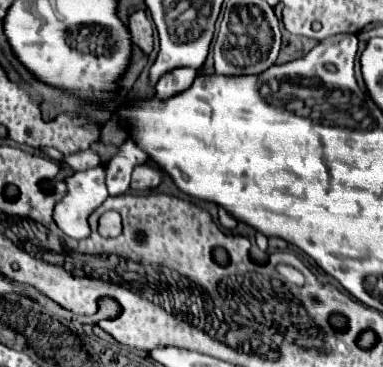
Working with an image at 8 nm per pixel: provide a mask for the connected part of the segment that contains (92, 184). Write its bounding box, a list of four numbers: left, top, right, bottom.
[55,167,109,239]

